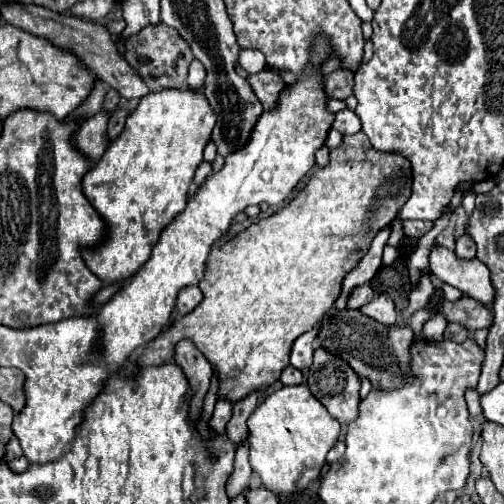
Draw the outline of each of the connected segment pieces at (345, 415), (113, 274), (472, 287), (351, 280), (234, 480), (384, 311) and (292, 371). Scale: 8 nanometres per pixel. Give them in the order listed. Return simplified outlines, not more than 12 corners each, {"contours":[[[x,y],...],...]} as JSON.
{"contours":[[[317,348],[313,396],[347,424],[359,416],[361,380],[343,358]],[[203,88],[149,92],[85,174],[85,252],[131,278],[185,210],[215,128]],[[445,246],[431,252],[433,274],[463,294],[493,302],[489,270]],[[389,228],[373,238],[369,252],[343,278],[335,310],[347,306],[347,296],[381,268]],[[249,436],[237,444],[229,498],[251,484]],[[375,296],[361,312],[379,324],[395,326],[397,312],[387,296]],[[287,366],[281,374],[285,386],[301,384],[301,372]]]}

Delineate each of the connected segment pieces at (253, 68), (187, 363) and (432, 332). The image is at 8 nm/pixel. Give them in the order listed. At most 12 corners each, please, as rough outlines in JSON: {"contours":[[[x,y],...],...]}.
{"contours":[[[257,50],[241,52],[241,68],[257,74],[265,68],[265,56]],[[191,340],[175,348],[175,362],[199,384],[191,410],[201,410],[213,376],[209,360]],[[437,314],[425,322],[423,336],[441,340],[447,320]]]}

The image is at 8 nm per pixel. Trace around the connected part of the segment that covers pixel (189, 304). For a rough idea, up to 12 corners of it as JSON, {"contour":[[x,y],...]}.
{"contour":[[187,286],[177,296],[177,312],[189,314],[201,300],[197,286]]}

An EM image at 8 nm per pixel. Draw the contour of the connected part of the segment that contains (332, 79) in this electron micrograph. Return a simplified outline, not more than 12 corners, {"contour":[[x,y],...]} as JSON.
{"contour":[[335,70],[323,78],[329,98],[353,94],[353,72]]}

